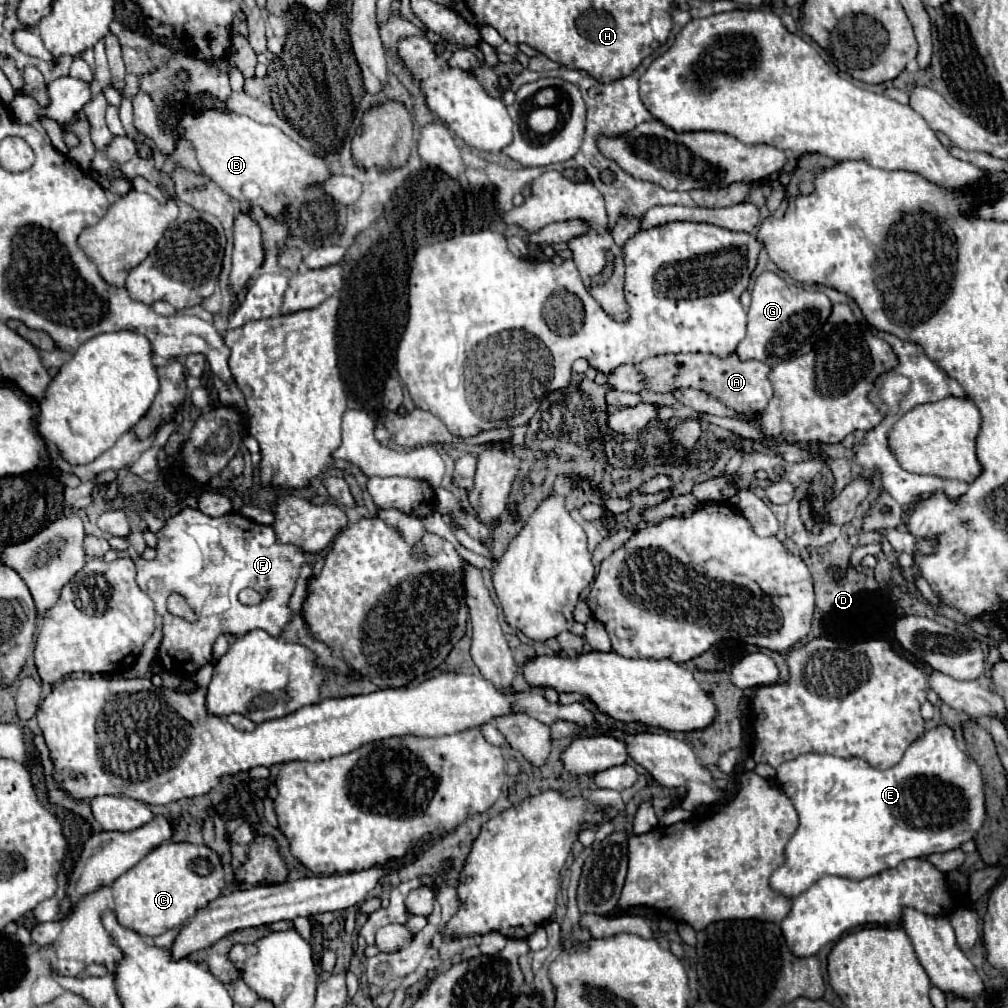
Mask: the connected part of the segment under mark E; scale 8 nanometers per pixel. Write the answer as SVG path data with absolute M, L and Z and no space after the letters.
M938 726L922 734L910 744L904 758L888 770L876 770L862 758L846 760L830 754L802 754L778 766L776 784L792 800L800 816L800 826L786 848L786 860L770 876L770 888L788 900L800 896L822 876L862 880L896 868L908 858L960 848L978 834L986 818L980 768L956 746L954 732L948 726Z

